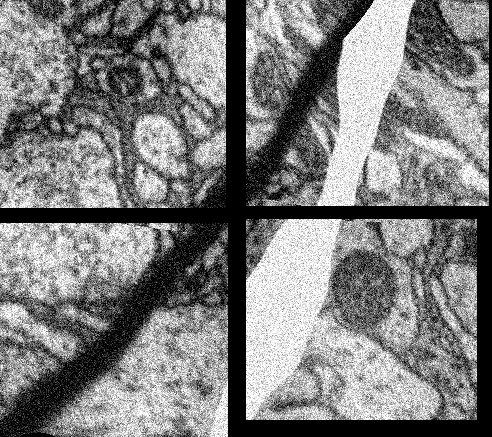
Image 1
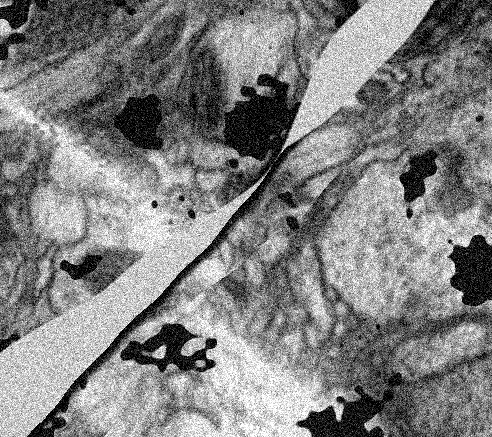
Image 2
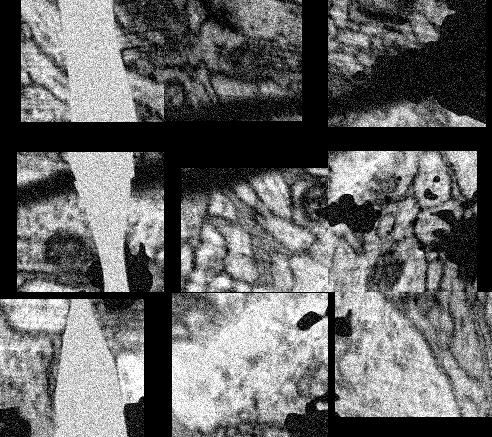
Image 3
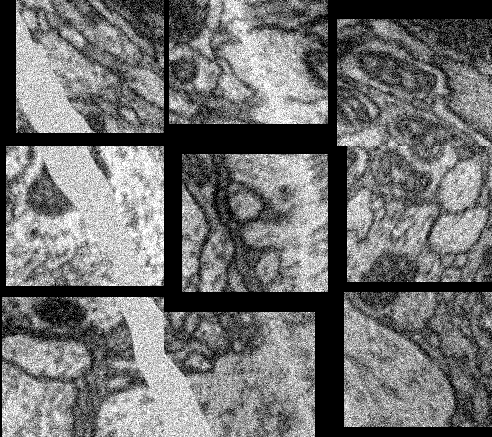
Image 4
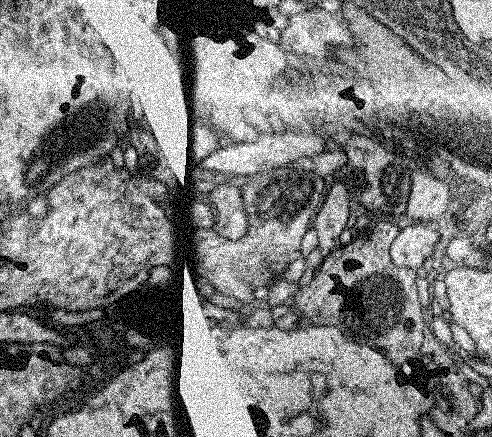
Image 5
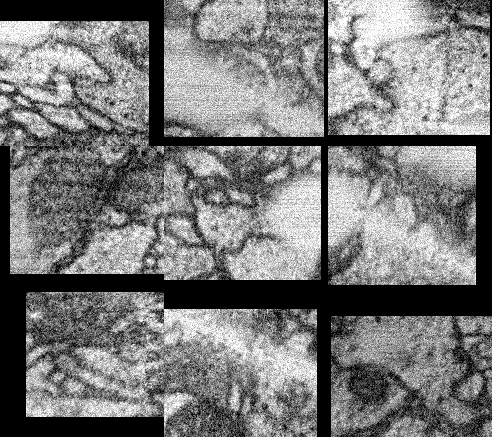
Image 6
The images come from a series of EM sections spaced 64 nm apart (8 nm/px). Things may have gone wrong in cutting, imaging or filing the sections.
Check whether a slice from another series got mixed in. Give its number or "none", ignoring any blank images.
6

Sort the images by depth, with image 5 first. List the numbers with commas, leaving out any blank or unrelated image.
5, 1, 2, 4, 3

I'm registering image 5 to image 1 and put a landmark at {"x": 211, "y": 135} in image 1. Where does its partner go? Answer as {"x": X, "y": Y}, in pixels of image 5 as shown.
{"x": 260, "y": 138}

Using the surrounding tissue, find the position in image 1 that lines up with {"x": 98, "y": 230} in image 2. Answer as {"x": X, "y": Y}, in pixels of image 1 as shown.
{"x": 376, "y": 237}

